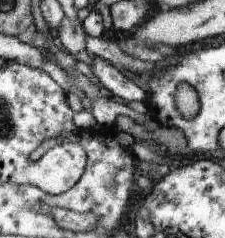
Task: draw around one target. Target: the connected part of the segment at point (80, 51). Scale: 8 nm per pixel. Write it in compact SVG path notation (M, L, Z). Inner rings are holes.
M65 16L58 29L58 39L74 59L85 63L91 69L93 59L88 54L87 37L83 22Z

